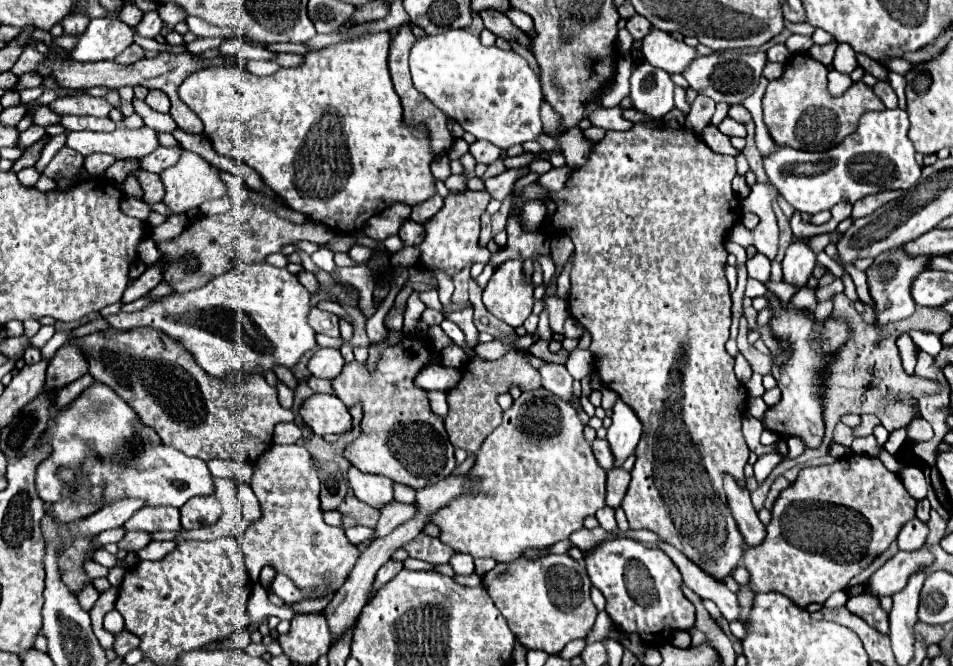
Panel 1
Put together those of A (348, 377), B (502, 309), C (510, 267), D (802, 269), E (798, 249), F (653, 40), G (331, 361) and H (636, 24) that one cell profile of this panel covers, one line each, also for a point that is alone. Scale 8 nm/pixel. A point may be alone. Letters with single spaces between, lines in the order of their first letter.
A
B C
D E
F
G
H

